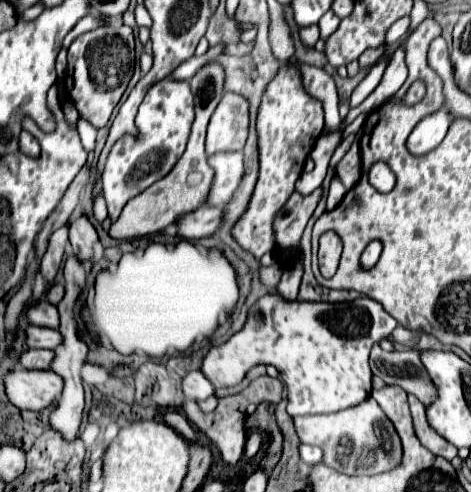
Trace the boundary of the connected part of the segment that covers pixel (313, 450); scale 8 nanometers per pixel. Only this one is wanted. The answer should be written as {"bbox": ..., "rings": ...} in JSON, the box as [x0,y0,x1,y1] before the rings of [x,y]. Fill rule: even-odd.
{"bbox":[300,445,322,465],"rings":[[[300,445],[300,459],[306,465],[318,465],[322,463],[322,449],[320,447],[312,447],[312,445]]]}

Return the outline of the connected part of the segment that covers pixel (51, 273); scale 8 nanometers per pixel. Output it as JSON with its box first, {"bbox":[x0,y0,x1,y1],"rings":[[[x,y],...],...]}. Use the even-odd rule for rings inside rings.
{"bbox":[40,227,68,285],"rings":[[[60,227],[58,231],[52,233],[50,237],[50,243],[48,243],[48,251],[42,259],[42,267],[40,267],[40,273],[46,281],[46,285],[52,285],[54,279],[56,279],[56,273],[58,273],[58,265],[62,263],[64,259],[64,249],[66,249],[66,241],[68,241],[68,233],[64,233],[64,227]]]}

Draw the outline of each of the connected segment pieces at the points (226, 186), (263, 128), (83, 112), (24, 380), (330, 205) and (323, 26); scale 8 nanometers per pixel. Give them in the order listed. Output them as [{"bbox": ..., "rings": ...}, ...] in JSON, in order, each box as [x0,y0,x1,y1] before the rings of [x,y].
[{"bbox":[208,153,244,205],"rings":[[[216,153],[208,157],[216,173],[216,181],[212,185],[212,197],[208,197],[208,205],[228,205],[242,181],[244,175],[244,155],[242,153]]]},{"bbox":[232,63,324,259],"rings":[[[294,63],[282,65],[278,77],[272,79],[266,93],[262,95],[256,119],[258,145],[260,145],[260,175],[254,195],[250,199],[250,207],[244,213],[244,217],[238,221],[238,225],[232,229],[232,235],[238,239],[238,243],[244,249],[252,251],[254,257],[258,259],[264,253],[276,249],[276,237],[274,237],[276,213],[286,205],[286,201],[294,193],[294,183],[300,177],[304,163],[324,129],[322,103],[304,89],[304,83],[300,79],[302,77],[294,67]]]},{"bbox":[66,27,134,129],"rings":[[[98,27],[76,37],[68,49],[66,89],[80,117],[102,129],[122,99],[134,67],[134,33],[130,27]]]},{"bbox":[6,369,64,411],"rings":[[[16,369],[6,375],[6,395],[20,409],[40,411],[50,407],[64,389],[64,379],[54,371]]]},{"bbox":[326,173,346,211],"rings":[[[335,173],[330,182],[330,187],[328,190],[326,209],[329,211],[334,209],[342,201],[346,193],[346,188],[344,187],[344,185],[342,185],[340,179]]]},{"bbox":[318,9,340,39],"rings":[[[332,9],[326,11],[326,13],[322,15],[320,23],[318,23],[318,27],[320,27],[320,39],[328,39],[328,37],[338,29],[338,23],[340,23],[340,19],[336,17],[336,13],[334,13]]]}]

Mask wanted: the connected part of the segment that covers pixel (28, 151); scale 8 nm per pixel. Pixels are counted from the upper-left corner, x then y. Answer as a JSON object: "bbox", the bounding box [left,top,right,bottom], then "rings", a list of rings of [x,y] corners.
{"bbox":[20,133,40,157],"rings":[[[20,133],[20,151],[28,157],[40,157],[40,145],[36,139],[28,139],[28,133]]]}

